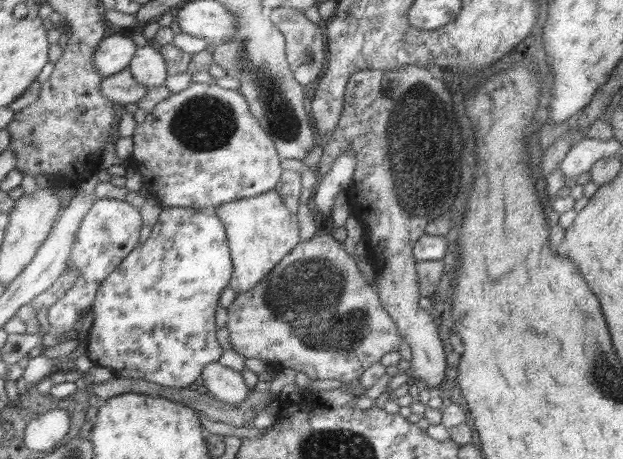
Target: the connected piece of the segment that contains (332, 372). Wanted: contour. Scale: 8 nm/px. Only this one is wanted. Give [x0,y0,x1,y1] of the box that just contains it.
[226,232,401,385]

